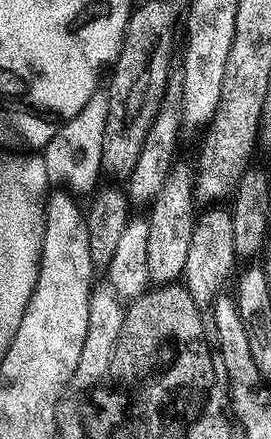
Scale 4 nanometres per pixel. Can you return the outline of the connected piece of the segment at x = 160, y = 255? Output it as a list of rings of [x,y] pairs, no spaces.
[[[178,159],[172,164],[162,187],[154,195],[154,205],[147,216],[149,225],[148,265],[151,280],[159,284],[177,282],[183,276],[190,241],[192,241],[193,227],[195,227],[198,216],[197,185],[198,177],[195,166]]]

